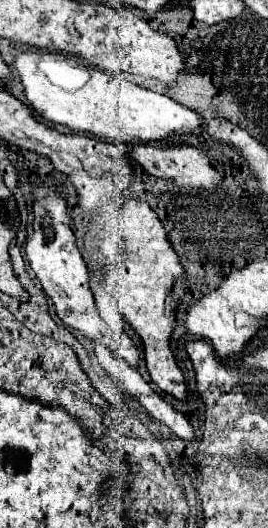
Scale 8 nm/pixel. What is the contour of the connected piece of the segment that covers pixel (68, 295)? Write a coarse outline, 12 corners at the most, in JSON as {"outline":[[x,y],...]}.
{"outline":[[38,184],[24,250],[66,326],[132,368],[98,314],[62,192]]}

